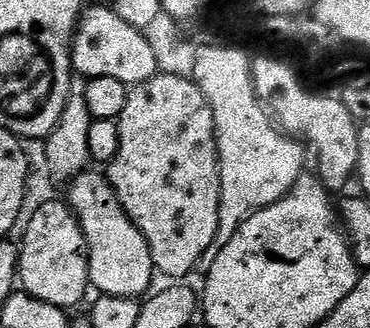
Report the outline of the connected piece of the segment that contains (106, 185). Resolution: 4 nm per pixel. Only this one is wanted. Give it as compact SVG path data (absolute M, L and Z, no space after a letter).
M93 172L80 173L68 186L67 196L67 204L77 216L89 247L89 279L92 288L107 297L144 298L150 292L149 284L155 278L147 239L123 211L108 176L104 172Z

